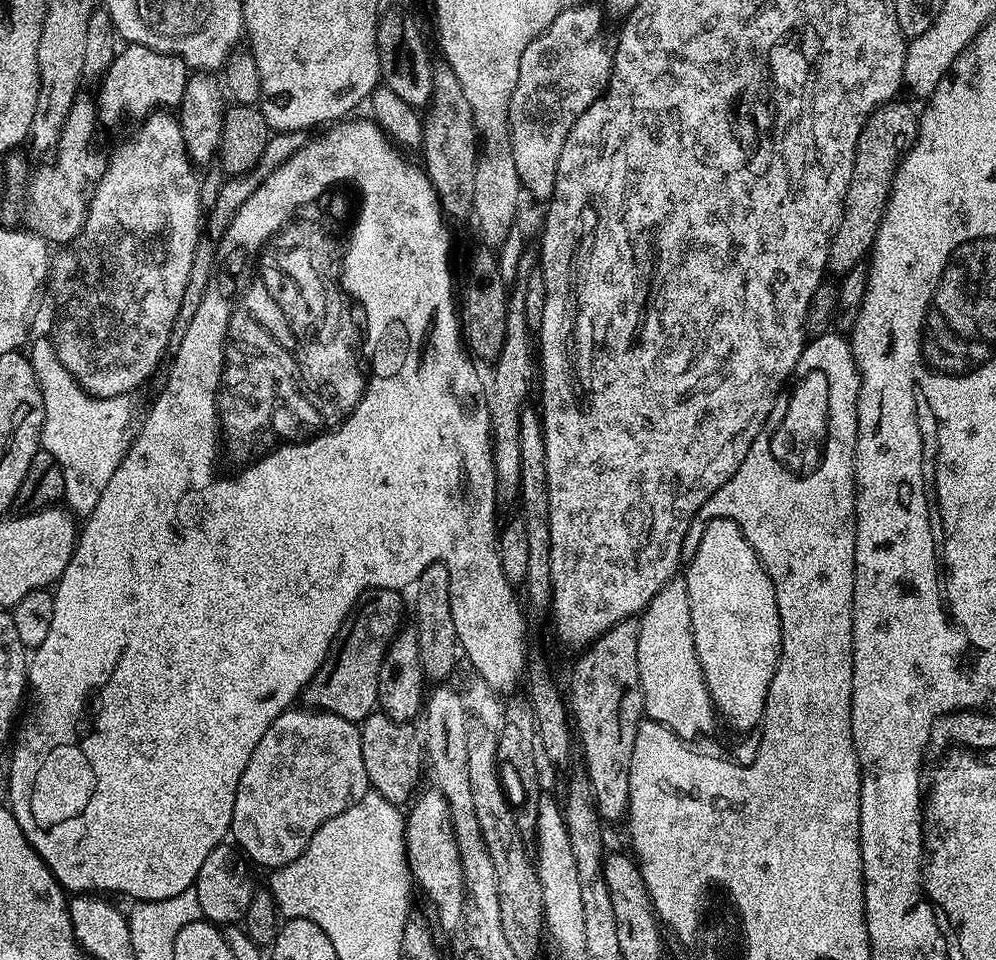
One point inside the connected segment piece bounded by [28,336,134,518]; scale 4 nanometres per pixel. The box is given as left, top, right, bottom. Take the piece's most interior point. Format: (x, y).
(88, 437)

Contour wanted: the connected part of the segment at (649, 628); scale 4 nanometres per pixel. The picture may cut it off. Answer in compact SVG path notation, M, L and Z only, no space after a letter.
M677 574L650 598L639 617L638 630L638 674L640 689L644 695L644 716L649 720L666 726L679 740L693 742L699 736L708 736L718 724L718 713L712 703L706 678L702 674L702 666L698 658L698 650L694 646L694 630L690 622L690 594L683 575Z

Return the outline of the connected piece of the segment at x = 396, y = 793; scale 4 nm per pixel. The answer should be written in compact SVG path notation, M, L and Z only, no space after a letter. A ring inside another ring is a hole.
M379 710L371 712L359 725L369 789L397 806L407 805L413 799L416 783L420 780L420 768L422 772L422 736L412 727L411 723L394 722Z

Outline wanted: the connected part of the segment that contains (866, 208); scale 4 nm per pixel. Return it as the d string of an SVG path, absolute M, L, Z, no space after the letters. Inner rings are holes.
M893 98L887 104L875 108L868 121L862 126L856 143L856 161L850 178L850 186L844 195L844 207L840 221L828 242L829 273L843 274L861 263L871 253L872 243L876 240L876 231L880 219L884 217L884 207L888 204L888 194L892 190L892 175L900 164L904 153L916 141L918 127L917 109L903 104L900 98Z

